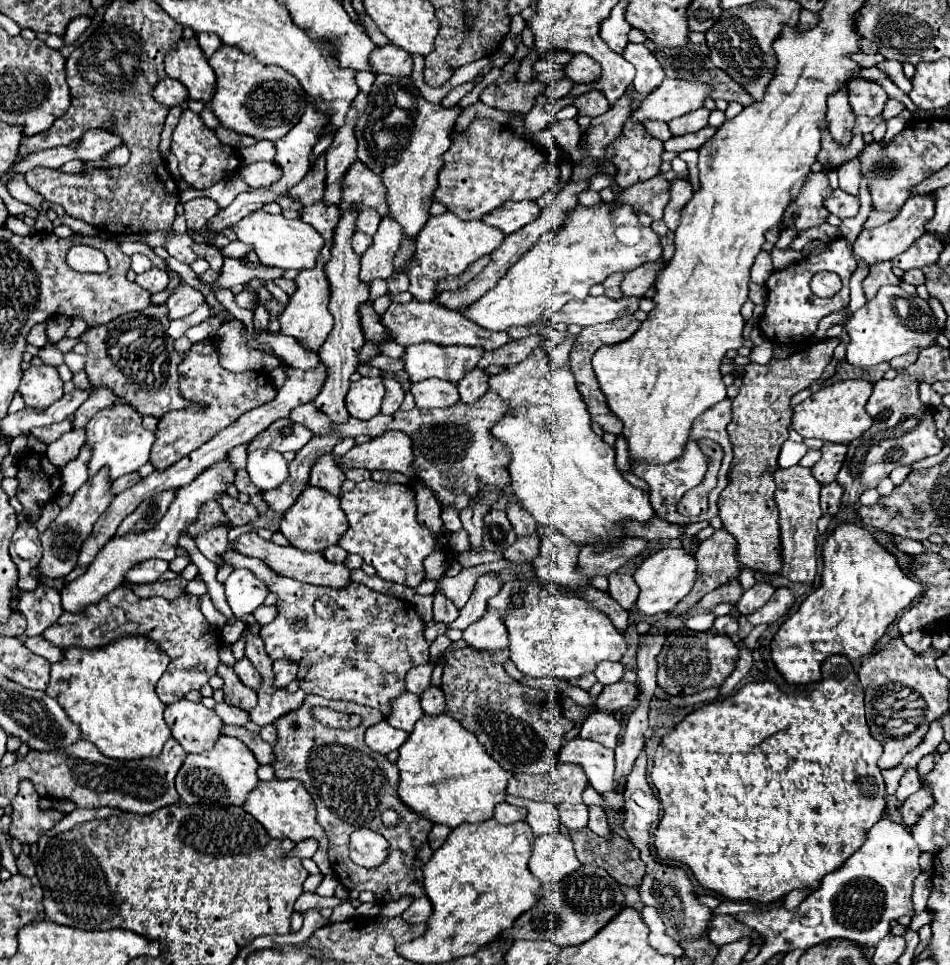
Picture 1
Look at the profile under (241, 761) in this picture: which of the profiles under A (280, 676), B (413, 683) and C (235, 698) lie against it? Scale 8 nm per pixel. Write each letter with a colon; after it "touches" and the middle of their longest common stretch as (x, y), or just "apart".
A: apart
B: apart
C: apart

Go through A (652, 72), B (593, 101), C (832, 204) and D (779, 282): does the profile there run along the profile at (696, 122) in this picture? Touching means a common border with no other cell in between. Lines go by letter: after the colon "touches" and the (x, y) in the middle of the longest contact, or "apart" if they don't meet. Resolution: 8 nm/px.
A: apart
B: apart
C: apart
D: apart

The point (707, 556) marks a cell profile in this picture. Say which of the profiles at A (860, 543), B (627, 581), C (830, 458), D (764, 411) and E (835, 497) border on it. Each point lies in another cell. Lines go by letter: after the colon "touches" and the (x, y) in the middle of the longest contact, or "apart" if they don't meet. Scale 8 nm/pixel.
A: apart
B: apart
C: apart
D: touches (736, 545)
E: apart

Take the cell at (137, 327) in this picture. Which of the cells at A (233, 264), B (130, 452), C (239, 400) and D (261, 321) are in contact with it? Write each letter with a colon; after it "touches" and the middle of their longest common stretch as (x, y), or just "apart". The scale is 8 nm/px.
A: apart
B: touches (135, 409)
C: touches (179, 392)
D: apart

